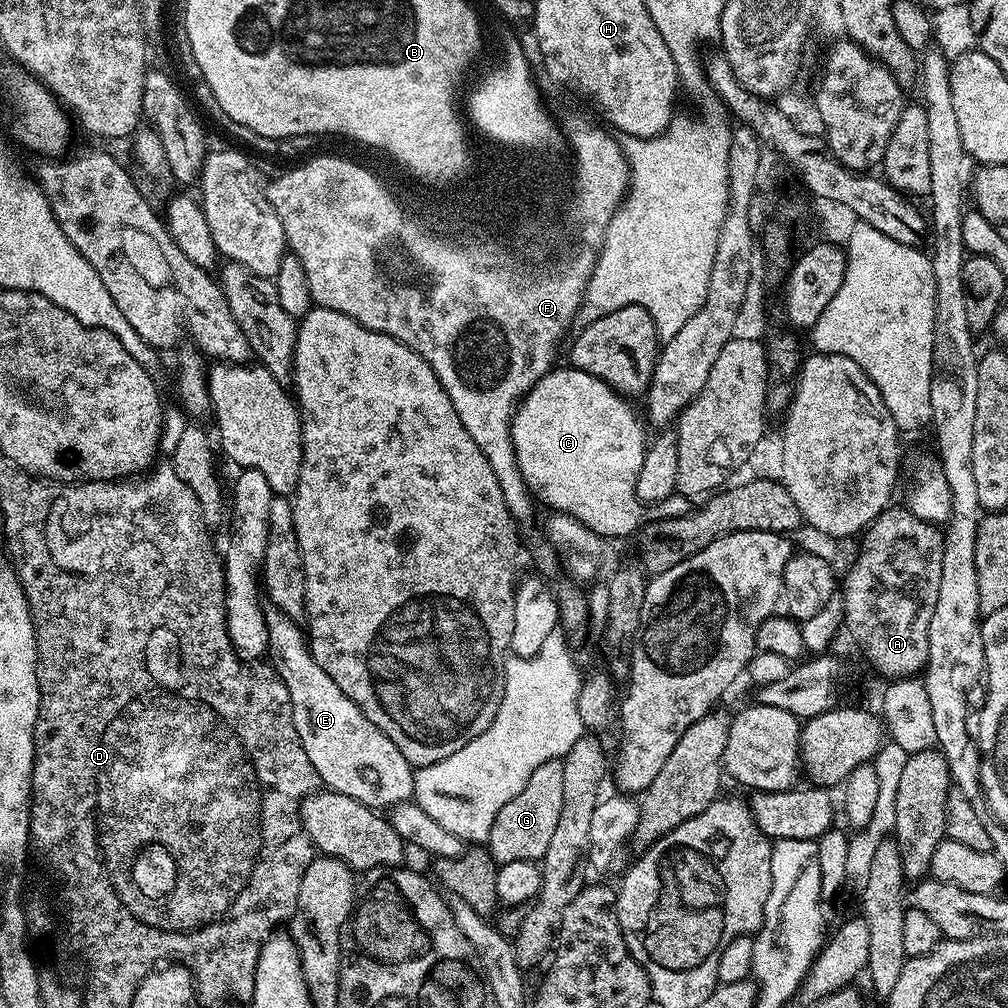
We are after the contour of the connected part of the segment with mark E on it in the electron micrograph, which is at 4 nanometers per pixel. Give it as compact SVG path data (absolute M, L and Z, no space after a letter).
M265 607L264 617L270 634L268 656L277 676L286 686L292 703L294 726L310 758L310 766L329 792L346 794L373 810L390 810L403 800L413 799L412 765L402 758L402 750L358 710L358 706L334 683L334 678L318 666L305 629L282 610Z

